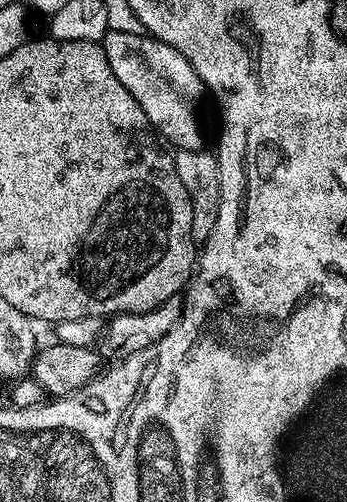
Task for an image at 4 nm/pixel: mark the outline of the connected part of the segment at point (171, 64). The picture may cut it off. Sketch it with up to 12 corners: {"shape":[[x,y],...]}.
{"shape":[[108,30],[117,81],[172,148],[200,150],[194,63],[146,33]]}

